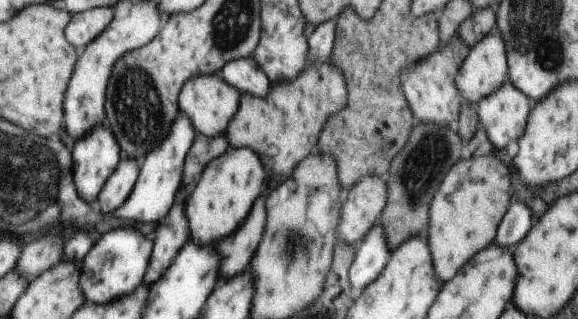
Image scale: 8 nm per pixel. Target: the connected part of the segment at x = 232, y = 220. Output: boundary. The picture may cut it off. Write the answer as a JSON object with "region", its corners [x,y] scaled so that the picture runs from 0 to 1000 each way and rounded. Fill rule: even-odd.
{"region":[[[431,464],[396,470],[369,495],[337,571],[339,589],[320,627],[320,683],[325,687],[334,765],[358,771],[407,727],[427,683],[438,633],[452,614],[455,552],[455,520]]]}

